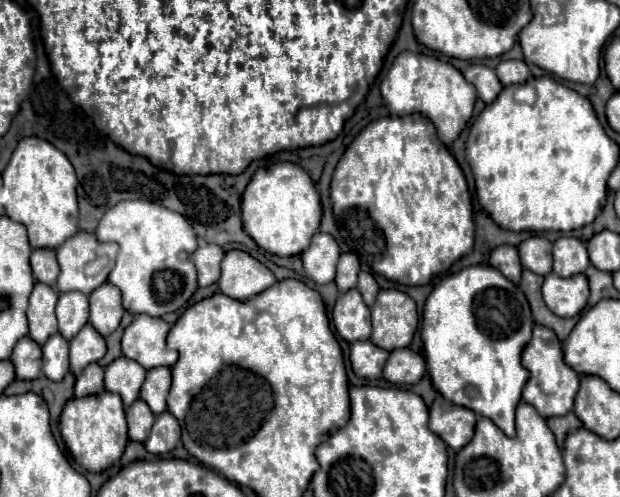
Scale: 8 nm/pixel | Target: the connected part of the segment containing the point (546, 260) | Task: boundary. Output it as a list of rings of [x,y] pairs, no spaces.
[[[532,236],[518,246],[522,266],[534,274],[546,276],[552,272],[552,244],[542,236]]]

